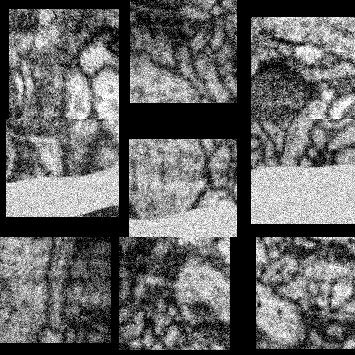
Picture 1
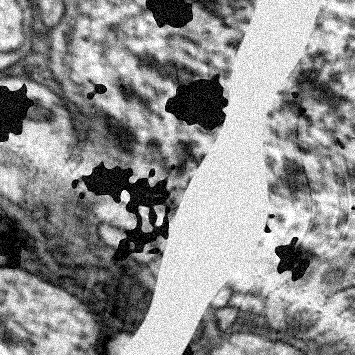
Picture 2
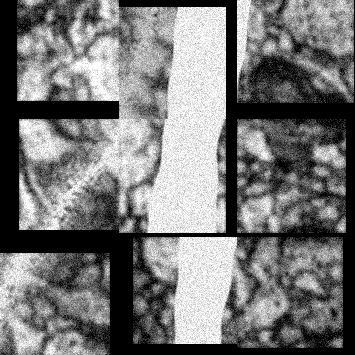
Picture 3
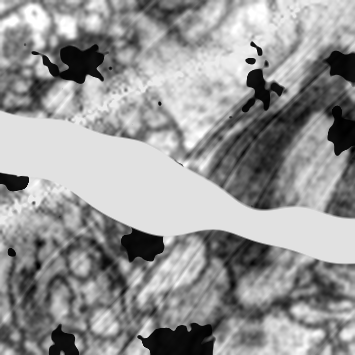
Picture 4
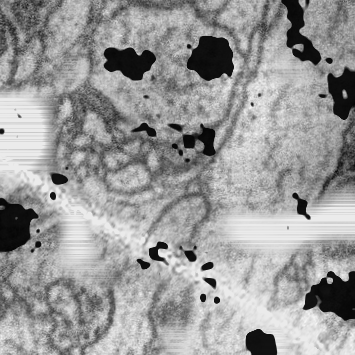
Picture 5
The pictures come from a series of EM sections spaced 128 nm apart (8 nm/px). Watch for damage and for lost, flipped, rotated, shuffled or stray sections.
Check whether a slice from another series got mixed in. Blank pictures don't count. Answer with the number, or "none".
2

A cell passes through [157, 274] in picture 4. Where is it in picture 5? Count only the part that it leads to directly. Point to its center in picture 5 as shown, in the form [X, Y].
[177, 226]

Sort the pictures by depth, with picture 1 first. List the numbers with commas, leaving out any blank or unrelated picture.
1, 3, 4, 5

